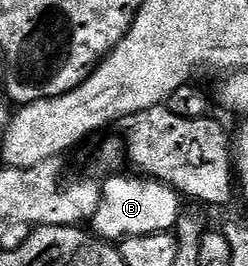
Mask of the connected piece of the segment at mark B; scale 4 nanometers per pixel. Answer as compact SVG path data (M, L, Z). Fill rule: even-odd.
M133 173L117 174L110 174L102 182L99 209L95 209L91 220L92 234L106 241L120 241L136 235L154 235L160 231L172 232L176 228L177 220L183 214L183 208L181 208L182 200L173 188L168 187L166 183L160 183L158 179L138 177Z

